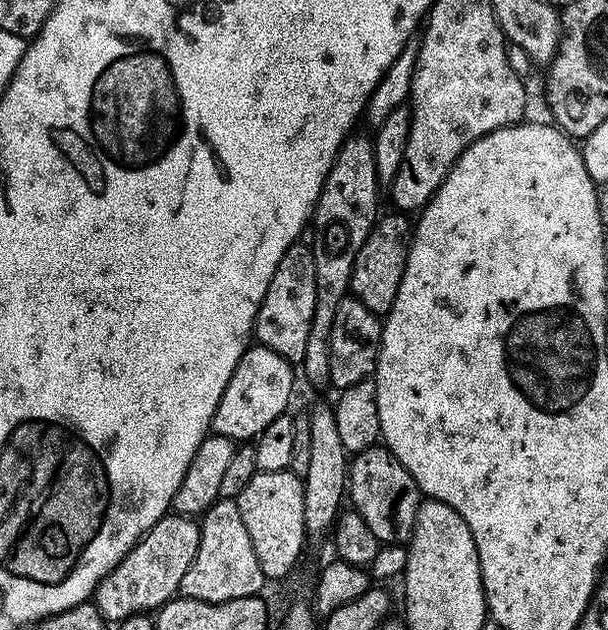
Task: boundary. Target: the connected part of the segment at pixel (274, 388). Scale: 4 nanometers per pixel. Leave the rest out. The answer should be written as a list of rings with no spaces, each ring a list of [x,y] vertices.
[[[260,343],[247,348],[240,362],[236,362],[236,370],[232,370],[232,378],[228,378],[228,386],[224,386],[224,394],[214,411],[213,435],[250,442],[260,435],[264,426],[287,415],[286,407],[294,396],[294,372],[296,376],[295,365],[276,354],[276,350],[268,350]]]

